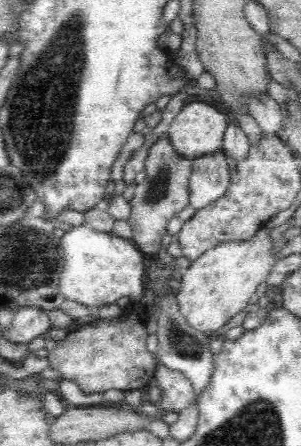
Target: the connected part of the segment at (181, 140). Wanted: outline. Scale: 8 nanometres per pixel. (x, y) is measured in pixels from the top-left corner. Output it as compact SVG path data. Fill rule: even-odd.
M191 101L185 103L179 114L173 118L169 124L167 135L173 148L181 156L195 160L222 148L224 134L230 120L230 117L221 113L212 104L205 101Z

